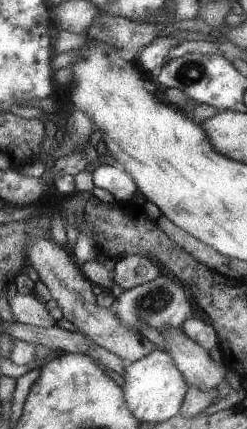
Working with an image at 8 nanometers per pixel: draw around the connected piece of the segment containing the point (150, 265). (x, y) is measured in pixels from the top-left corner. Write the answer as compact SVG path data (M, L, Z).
M127 256L115 263L112 279L121 289L130 290L163 273L157 261L147 256Z

